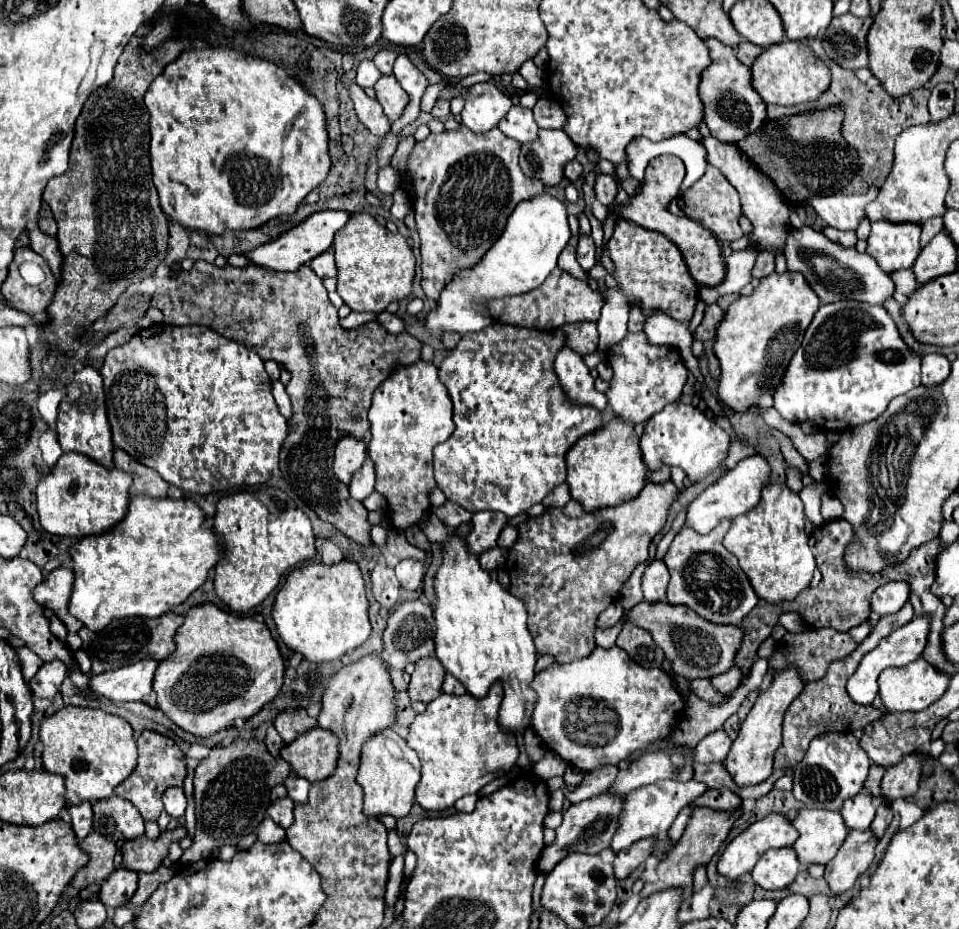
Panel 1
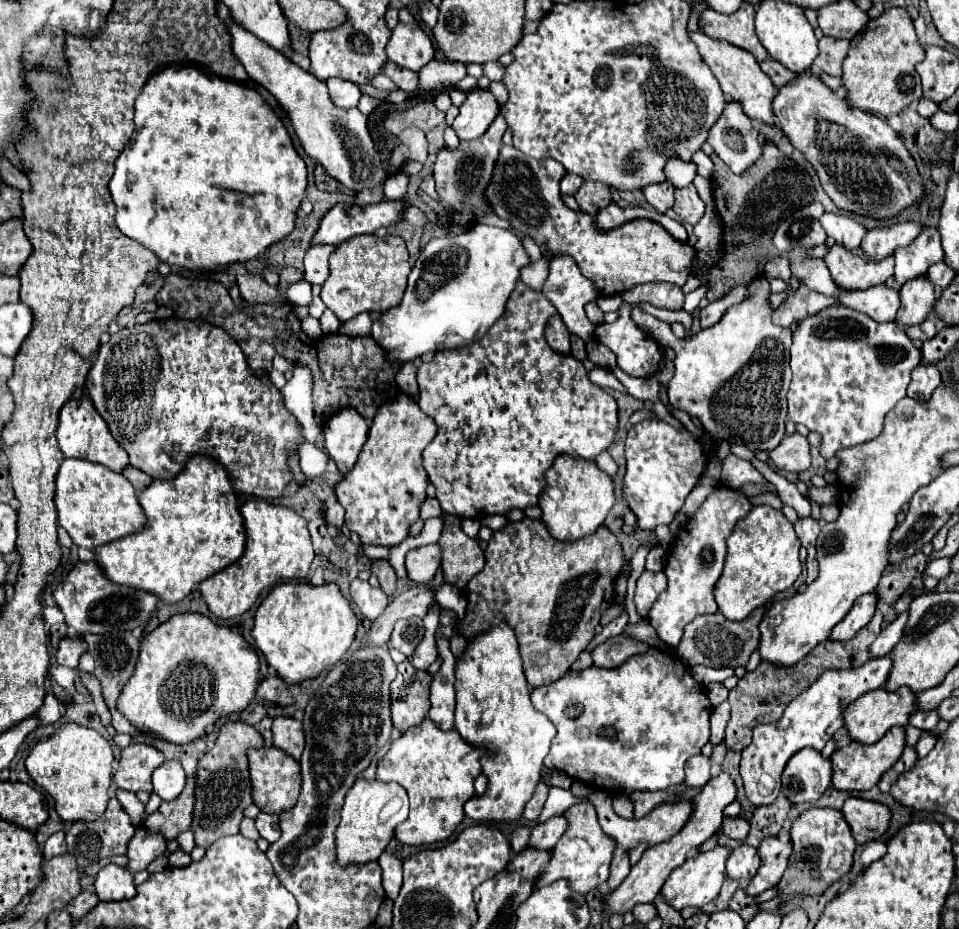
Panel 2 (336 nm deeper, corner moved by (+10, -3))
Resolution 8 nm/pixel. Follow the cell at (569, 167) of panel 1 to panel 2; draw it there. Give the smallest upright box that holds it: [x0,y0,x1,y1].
[561,173,583,195]

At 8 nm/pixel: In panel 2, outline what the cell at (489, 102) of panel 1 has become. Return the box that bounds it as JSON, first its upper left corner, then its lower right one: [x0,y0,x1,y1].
[453,89,499,139]

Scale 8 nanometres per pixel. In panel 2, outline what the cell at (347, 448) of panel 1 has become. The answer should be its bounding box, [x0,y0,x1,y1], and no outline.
[325,407,367,475]

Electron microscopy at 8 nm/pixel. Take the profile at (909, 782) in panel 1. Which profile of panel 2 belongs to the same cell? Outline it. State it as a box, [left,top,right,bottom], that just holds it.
[841,797,891,845]

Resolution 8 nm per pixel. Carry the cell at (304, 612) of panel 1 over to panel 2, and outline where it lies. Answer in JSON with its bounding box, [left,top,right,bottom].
[251,583,357,683]

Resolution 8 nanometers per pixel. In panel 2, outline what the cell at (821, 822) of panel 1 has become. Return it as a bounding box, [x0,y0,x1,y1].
[745,835,793,895]

